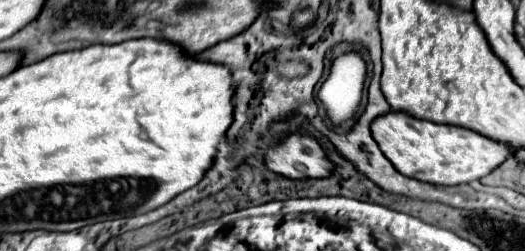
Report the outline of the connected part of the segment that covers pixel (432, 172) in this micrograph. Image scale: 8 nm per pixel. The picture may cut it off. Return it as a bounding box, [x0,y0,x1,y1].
[371,113,509,187]

